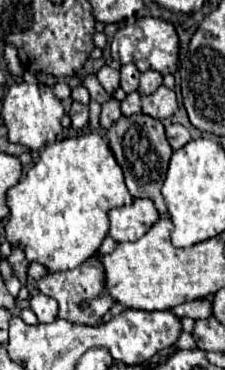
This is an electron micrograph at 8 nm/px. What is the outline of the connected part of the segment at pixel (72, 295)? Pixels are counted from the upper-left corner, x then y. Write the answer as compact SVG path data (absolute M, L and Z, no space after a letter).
M92 255L88 261L84 261L80 267L70 271L46 271L46 275L38 281L40 293L52 297L58 301L58 317L66 319L70 323L82 323L82 325L98 325L102 323L102 317L110 307L114 305L112 295L106 287L106 273L100 261L100 255Z

